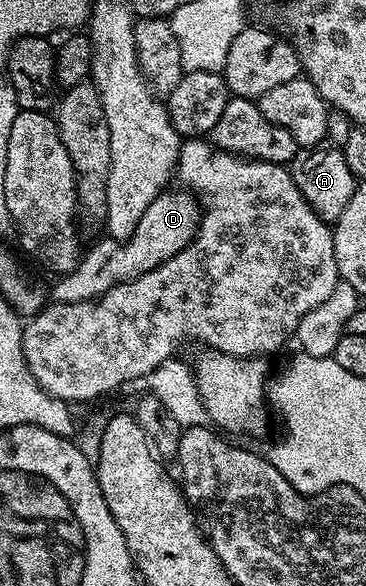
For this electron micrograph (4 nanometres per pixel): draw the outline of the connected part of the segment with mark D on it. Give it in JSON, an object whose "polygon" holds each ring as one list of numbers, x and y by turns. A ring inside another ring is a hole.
{"polygon":[[164,191,140,215,140,223,132,231,132,235,126,241,117,241,109,235,103,236,103,241,98,241,90,250,81,254,78,266,71,273,61,274,54,285,53,300,57,303,80,303,81,301,94,301,97,297,103,297,112,287,116,287,125,281,136,279,148,271,152,271,158,265,164,264,169,257,175,257,188,243,198,235,198,224,202,221,202,209,194,200,195,194,190,191,182,193,170,193]]}

